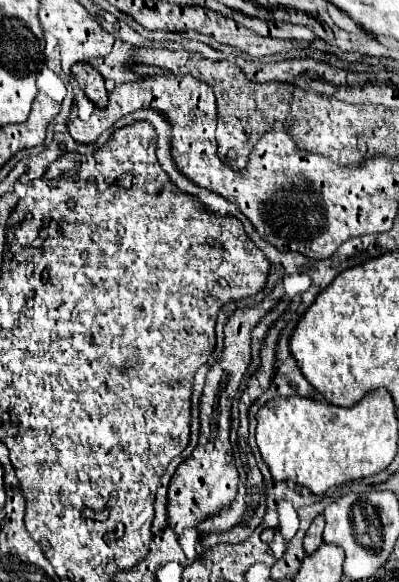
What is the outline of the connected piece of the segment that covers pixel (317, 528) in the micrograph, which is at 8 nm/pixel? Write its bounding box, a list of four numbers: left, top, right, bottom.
[305,514,325,554]

